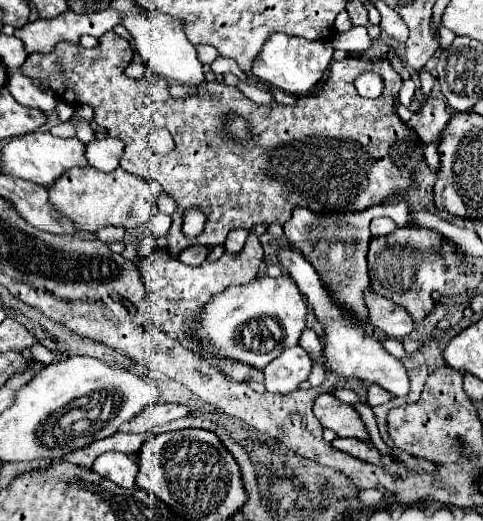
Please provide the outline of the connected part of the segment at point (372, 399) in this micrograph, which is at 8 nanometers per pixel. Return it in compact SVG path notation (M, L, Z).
M371 385L371 387L367 389L367 405L369 405L369 407L383 405L383 403L387 403L389 399L391 399L391 395L387 395L387 391L381 389L381 387Z

